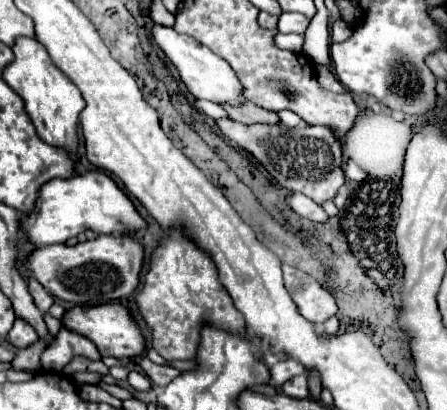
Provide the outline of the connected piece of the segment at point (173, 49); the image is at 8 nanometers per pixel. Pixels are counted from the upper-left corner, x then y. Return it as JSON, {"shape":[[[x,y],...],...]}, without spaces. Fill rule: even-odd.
{"shape":[[[159,24],[153,26],[153,38],[155,38],[157,46],[167,54],[171,64],[179,70],[181,80],[185,82],[185,86],[189,88],[189,92],[195,98],[203,98],[203,100],[209,100],[215,104],[229,104],[229,106],[243,106],[243,102],[247,102],[243,98],[243,86],[241,86],[235,70],[231,70],[231,66],[223,58],[213,54],[207,46],[203,46],[201,42],[197,42],[191,36],[177,34],[173,28],[165,28]]]}

